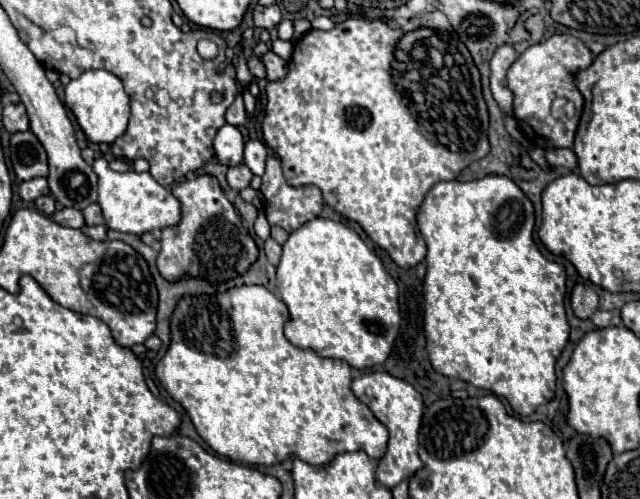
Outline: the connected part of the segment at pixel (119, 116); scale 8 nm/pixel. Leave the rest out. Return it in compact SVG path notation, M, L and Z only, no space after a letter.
M86 70L80 74L80 78L70 80L70 84L64 88L64 104L72 110L90 142L112 144L118 136L126 132L130 116L128 96L120 78L108 70Z

